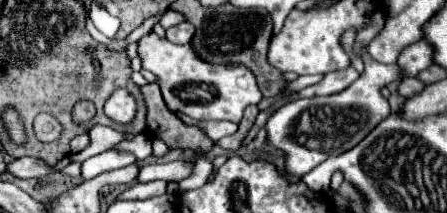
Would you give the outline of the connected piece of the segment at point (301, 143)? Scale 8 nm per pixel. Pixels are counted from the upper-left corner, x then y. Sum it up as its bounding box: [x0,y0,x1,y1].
[267,48,403,176]

